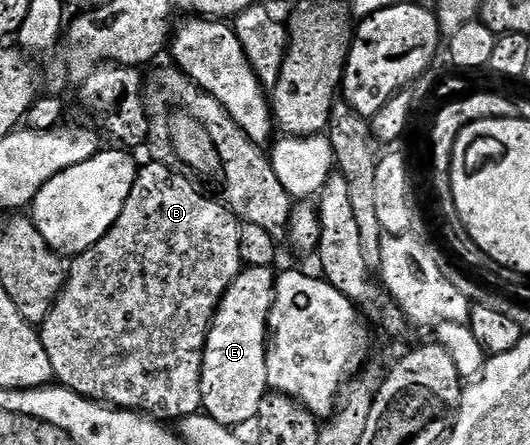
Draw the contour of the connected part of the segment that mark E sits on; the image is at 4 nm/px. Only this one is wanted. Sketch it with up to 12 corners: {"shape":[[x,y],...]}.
{"shape":[[245,268],[209,325],[204,415],[256,421],[270,391],[273,268]]}

